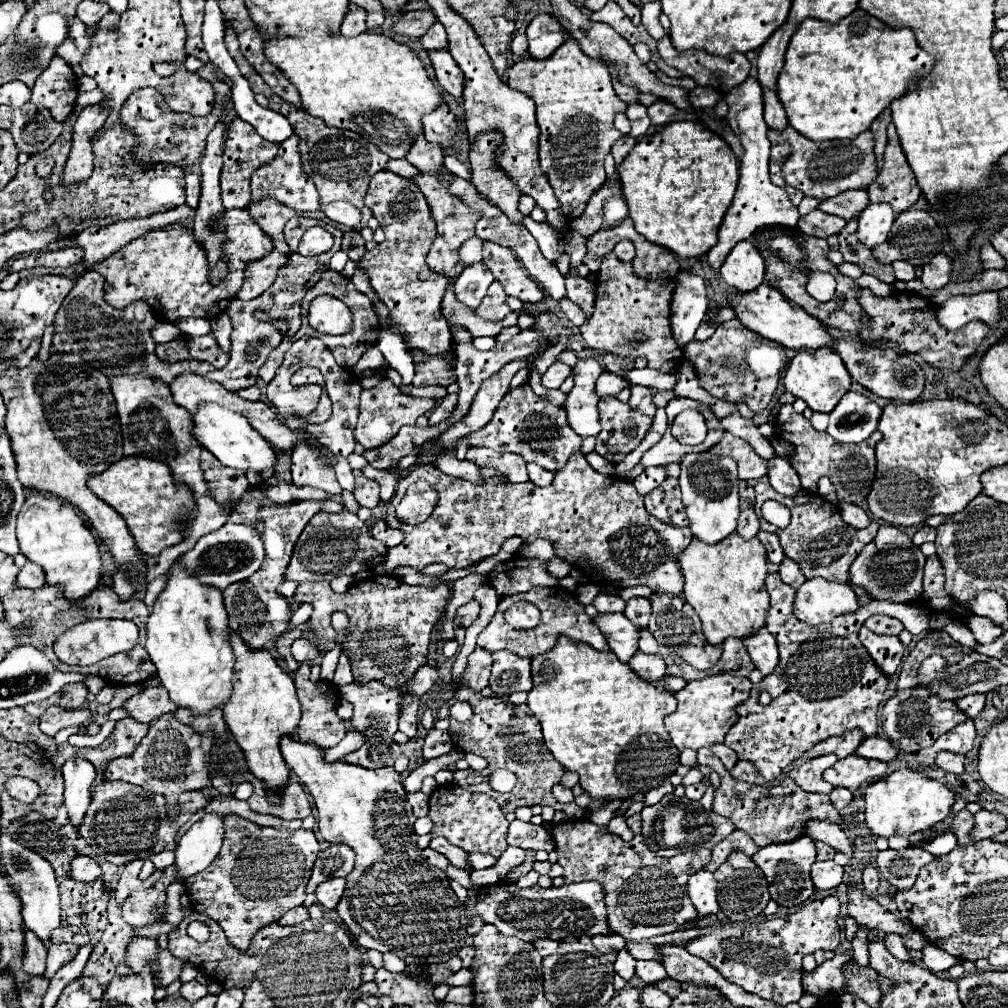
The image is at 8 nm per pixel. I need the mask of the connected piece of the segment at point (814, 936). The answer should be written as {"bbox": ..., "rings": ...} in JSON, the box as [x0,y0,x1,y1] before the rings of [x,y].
{"bbox":[686,897,840,1005],"rings":[[[824,897],[818,901],[806,903],[802,909],[798,909],[792,915],[768,919],[766,923],[760,923],[760,929],[756,925],[740,925],[740,923],[712,927],[708,935],[690,941],[686,945],[686,949],[692,955],[708,961],[708,965],[718,969],[718,973],[724,979],[740,985],[744,991],[754,993],[762,999],[770,999],[778,1005],[788,1005],[788,1003],[798,1001],[804,995],[804,991],[802,991],[802,957],[808,953],[814,953],[816,949],[830,949],[832,951],[838,947],[838,943],[840,943],[840,933],[838,933],[838,925],[836,925],[838,915],[840,915],[838,899]]]}

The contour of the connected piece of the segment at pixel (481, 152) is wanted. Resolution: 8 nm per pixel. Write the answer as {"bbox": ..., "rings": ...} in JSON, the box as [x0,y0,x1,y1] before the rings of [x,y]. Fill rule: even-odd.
{"bbox":[470,131,522,223],"rings":[[[496,131],[482,133],[472,143],[470,165],[472,165],[474,185],[482,195],[498,203],[500,211],[510,221],[520,223],[522,219],[522,213],[518,211],[520,189],[516,189],[516,183],[508,177],[508,173],[500,173],[500,169],[496,169],[496,161],[492,161],[492,153],[496,153],[498,143],[500,143],[500,135]]]}

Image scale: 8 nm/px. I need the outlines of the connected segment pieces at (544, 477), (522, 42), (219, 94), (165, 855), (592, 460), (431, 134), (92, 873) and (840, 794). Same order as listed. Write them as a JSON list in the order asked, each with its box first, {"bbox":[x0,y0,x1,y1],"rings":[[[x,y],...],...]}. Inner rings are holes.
[{"bbox":[528,463,554,487],"rings":[[[528,463],[528,475],[530,475],[530,481],[536,483],[538,487],[550,485],[552,479],[554,479],[554,473],[552,473],[552,471],[546,471],[546,469],[542,469],[542,467],[536,465],[536,463]]]},{"bbox":[510,35,528,57],"rings":[[[516,35],[512,45],[510,45],[512,55],[516,57],[526,57],[528,55],[528,43],[526,43],[526,35]]]},{"bbox":[120,65,230,169],"rings":[[[204,65],[200,67],[196,73],[200,73],[202,77],[208,77],[208,83],[212,83],[214,87],[214,95],[216,95],[216,103],[214,103],[214,109],[208,113],[208,115],[190,115],[190,113],[172,113],[172,109],[166,105],[164,97],[156,91],[156,89],[140,89],[136,93],[130,95],[130,99],[126,101],[126,105],[122,107],[122,113],[120,113],[120,119],[122,123],[134,131],[134,135],[138,137],[140,145],[136,149],[136,157],[142,165],[148,165],[148,163],[172,163],[172,165],[178,165],[182,169],[190,169],[196,159],[202,155],[204,147],[206,147],[206,137],[208,133],[214,129],[214,125],[220,121],[224,109],[222,109],[222,101],[224,97],[228,99],[230,95],[230,87],[222,81],[218,81],[214,73],[214,65]]]},{"bbox":[150,851,174,869],"rings":[[[162,851],[162,853],[156,853],[156,855],[152,855],[150,857],[150,861],[154,863],[154,867],[156,869],[166,869],[166,867],[170,867],[172,863],[174,863],[174,851]]]},{"bbox":[586,451,614,475],"rings":[[[592,451],[590,455],[586,455],[588,463],[592,465],[592,469],[596,469],[598,473],[604,473],[604,475],[614,475],[614,465],[610,461],[606,461],[604,457],[600,457],[596,451]]]},{"bbox":[422,101,456,149],"rings":[[[442,101],[438,109],[434,109],[430,115],[422,117],[424,133],[430,143],[438,143],[442,149],[446,149],[456,133],[456,117],[452,115],[450,107]]]},{"bbox":[70,857,102,881],"rings":[[[76,857],[72,861],[72,873],[70,873],[72,879],[76,881],[96,881],[98,877],[102,877],[102,869],[100,865],[92,859],[92,857]]]},{"bbox":[830,787,852,809],"rings":[[[836,787],[830,793],[830,801],[832,801],[832,805],[836,805],[836,809],[842,809],[852,801],[852,793],[848,789],[844,789],[844,787]]]}]

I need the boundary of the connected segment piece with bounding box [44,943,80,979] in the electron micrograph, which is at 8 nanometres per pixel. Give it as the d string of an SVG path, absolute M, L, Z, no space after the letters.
M62 943L62 945L50 945L48 947L48 969L46 969L46 979L52 979L54 977L54 973L62 967L62 965L66 965L68 961L72 961L74 957L76 957L76 953L78 953L78 945L66 945L66 943Z

